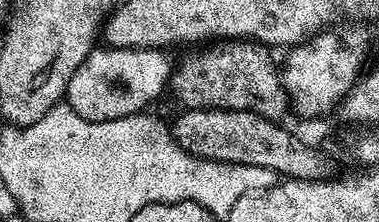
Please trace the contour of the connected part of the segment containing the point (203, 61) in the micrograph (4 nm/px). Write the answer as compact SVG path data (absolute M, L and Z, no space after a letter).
M243 40L229 46L228 50L211 50L208 54L193 59L184 66L180 74L178 71L174 75L173 90L175 86L175 94L184 102L183 106L188 110L248 110L273 122L283 120L287 110L289 114L289 95L283 87L280 67L275 67L275 62L271 59L272 51L254 40Z

